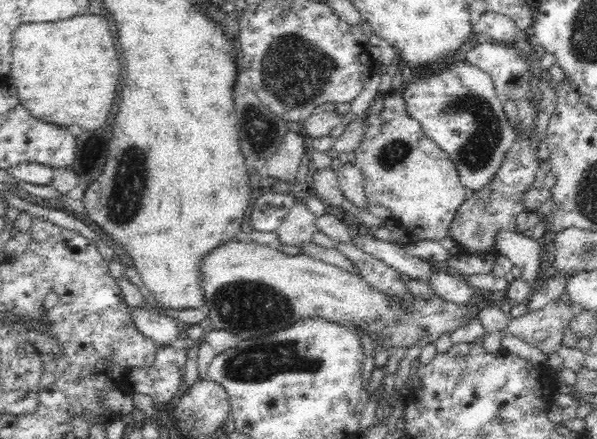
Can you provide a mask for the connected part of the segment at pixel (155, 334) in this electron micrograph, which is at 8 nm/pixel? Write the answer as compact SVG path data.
M130 306L132 323L145 337L152 339L157 346L168 346L174 338L179 338L184 327L173 318L156 310Z

